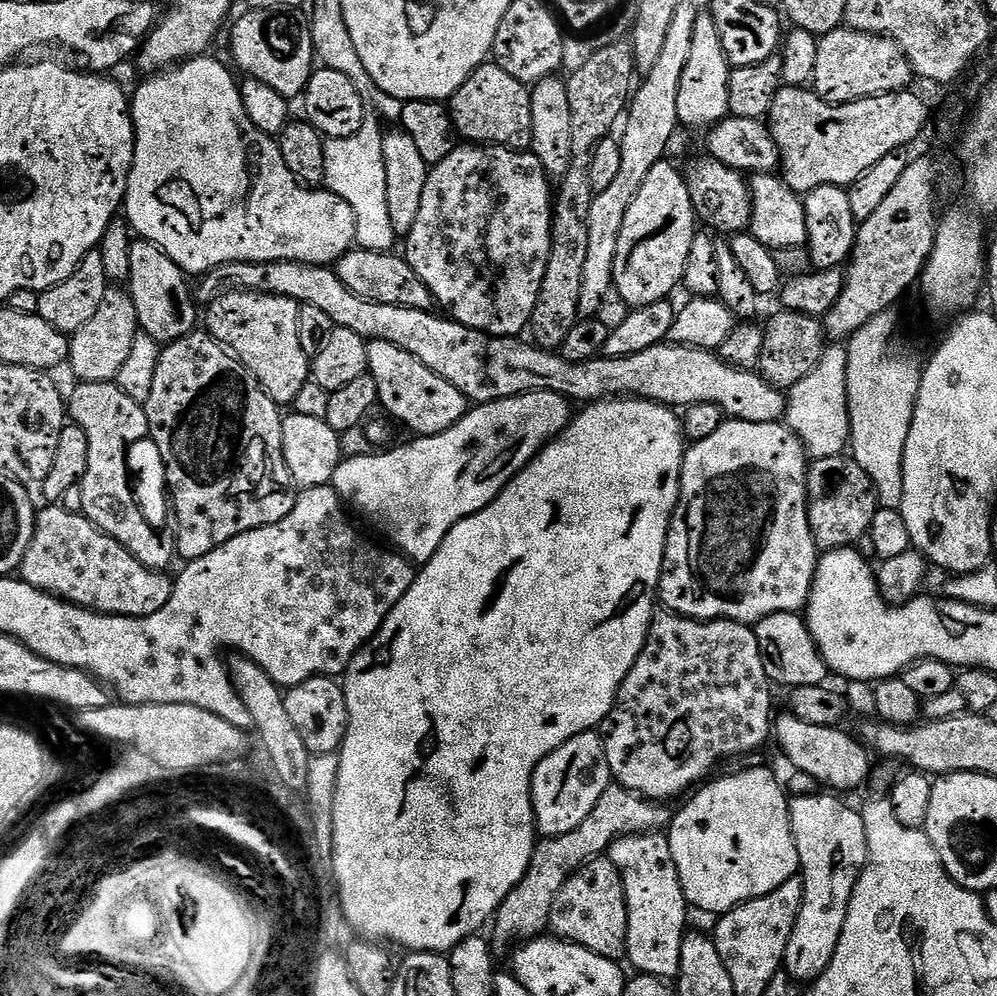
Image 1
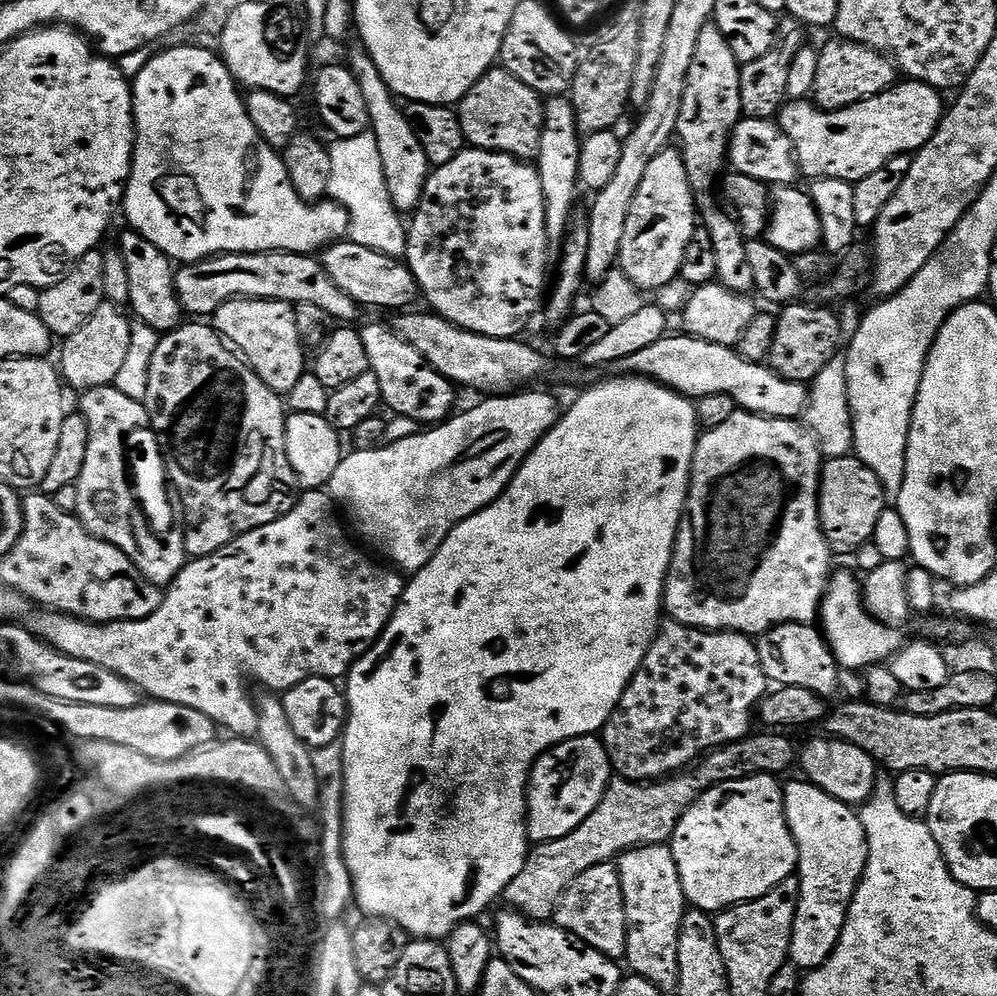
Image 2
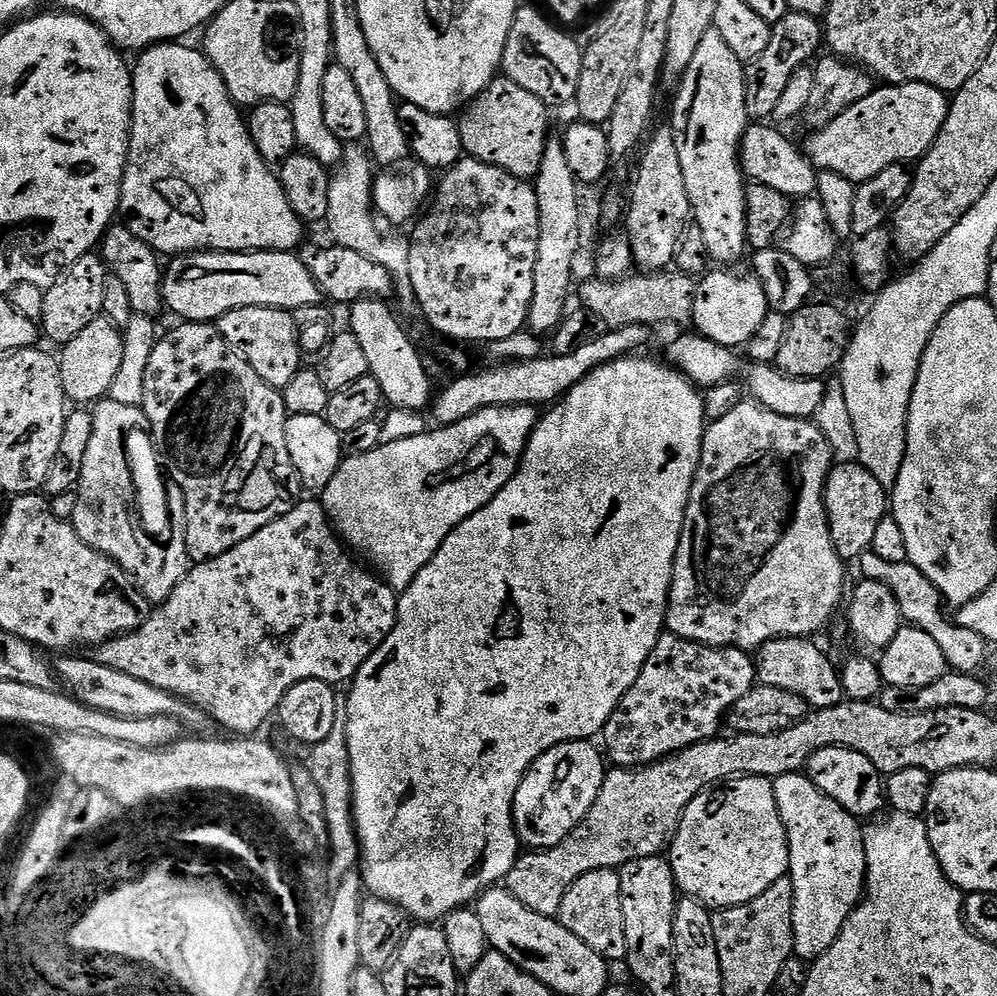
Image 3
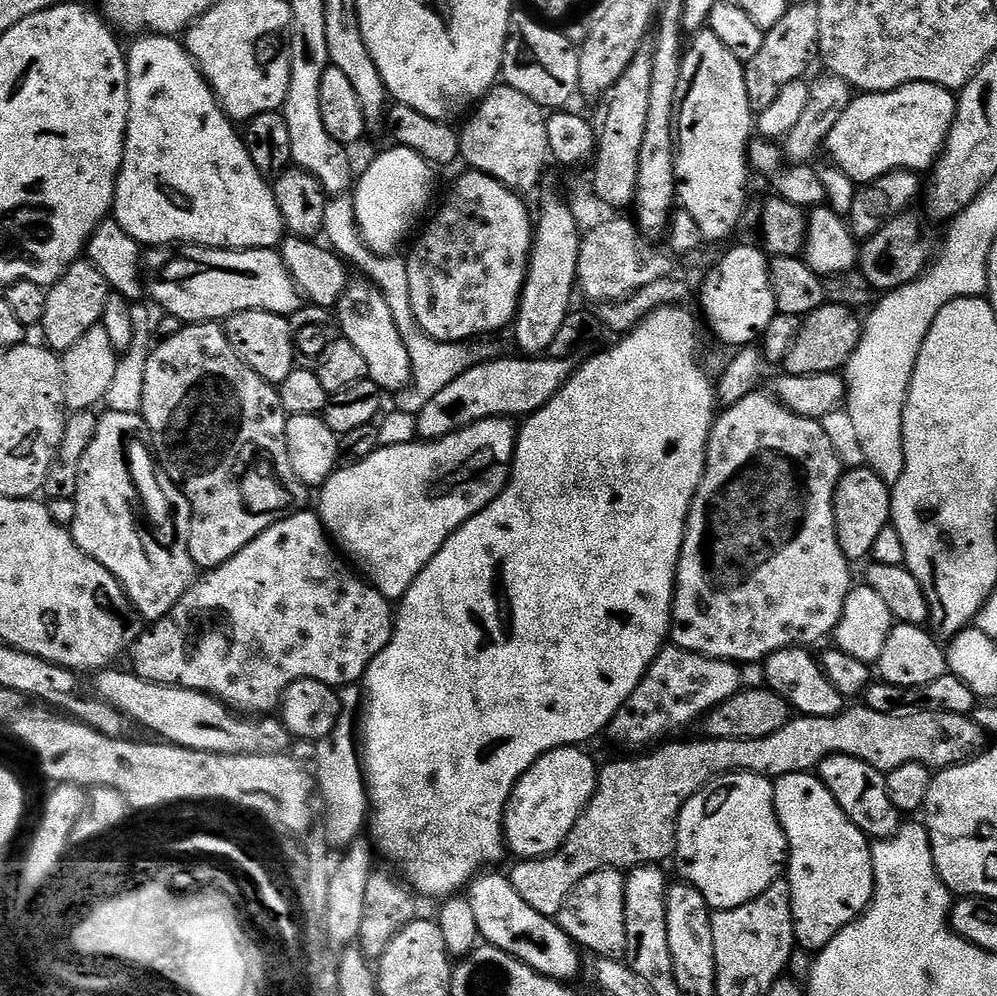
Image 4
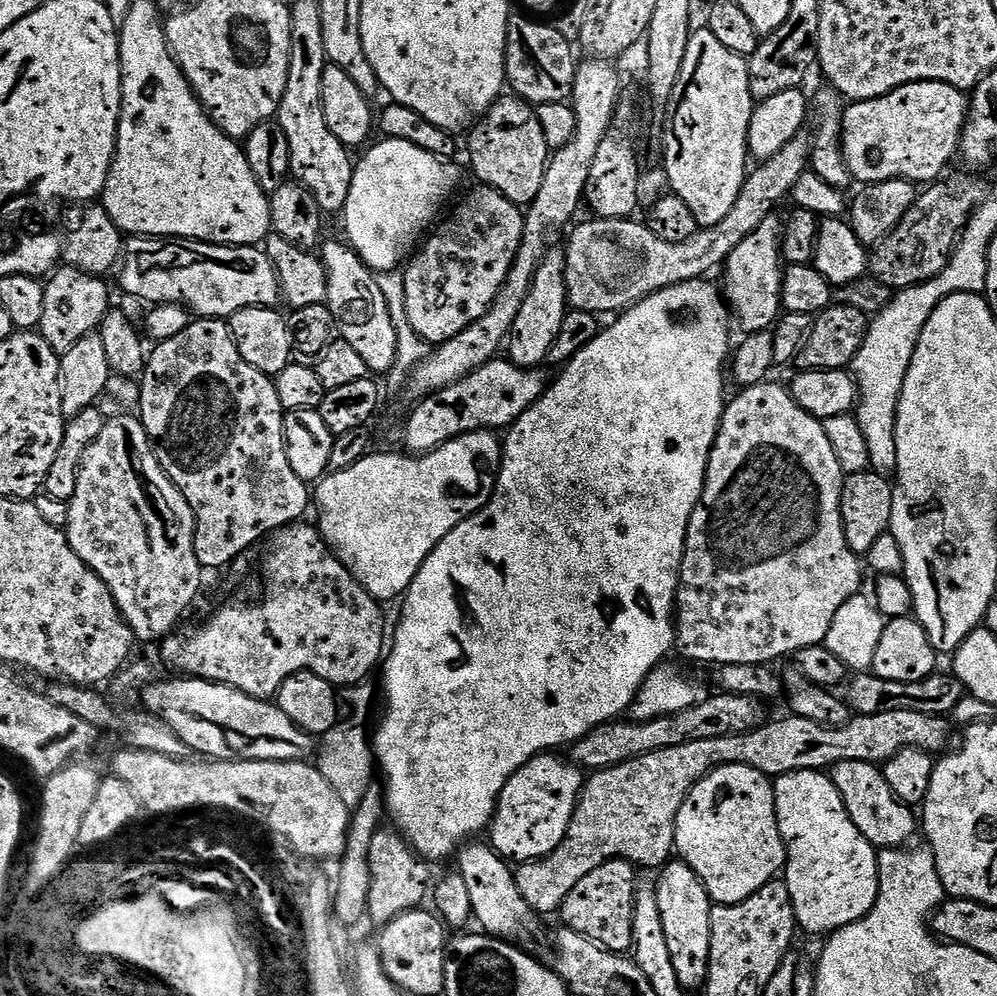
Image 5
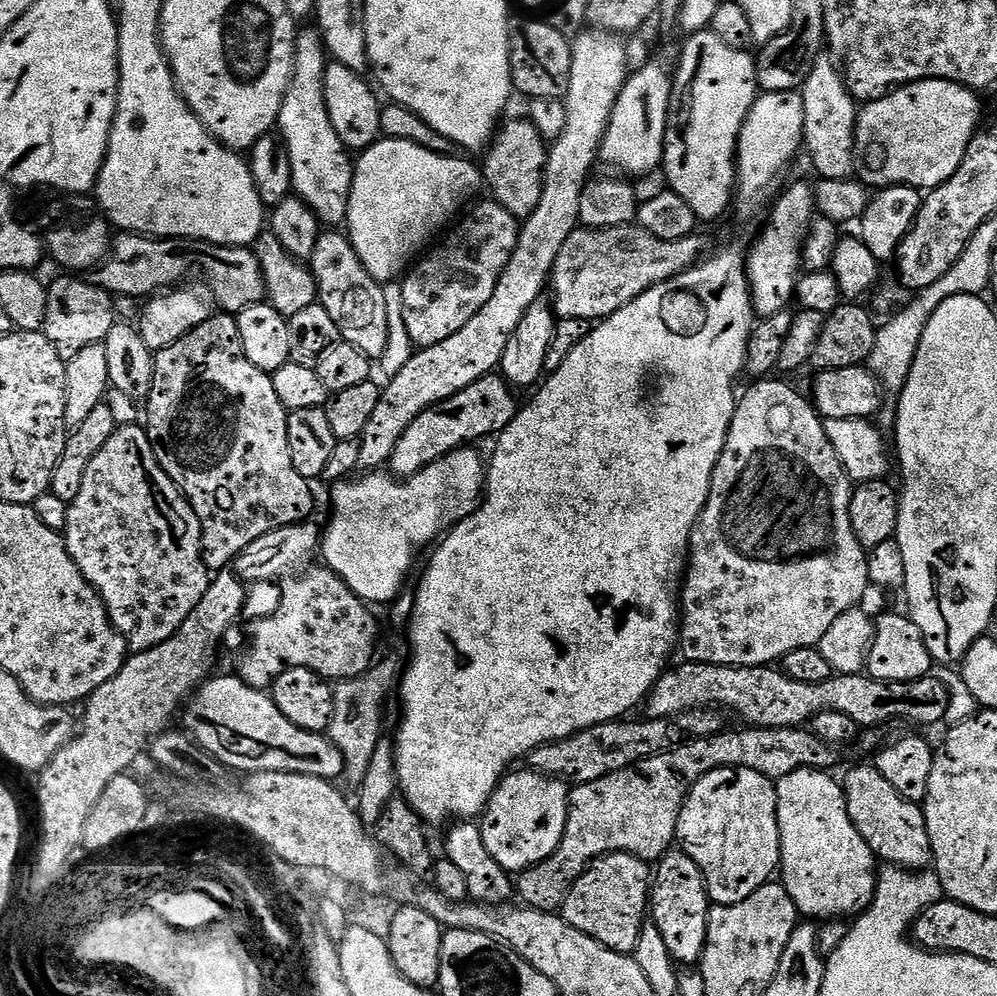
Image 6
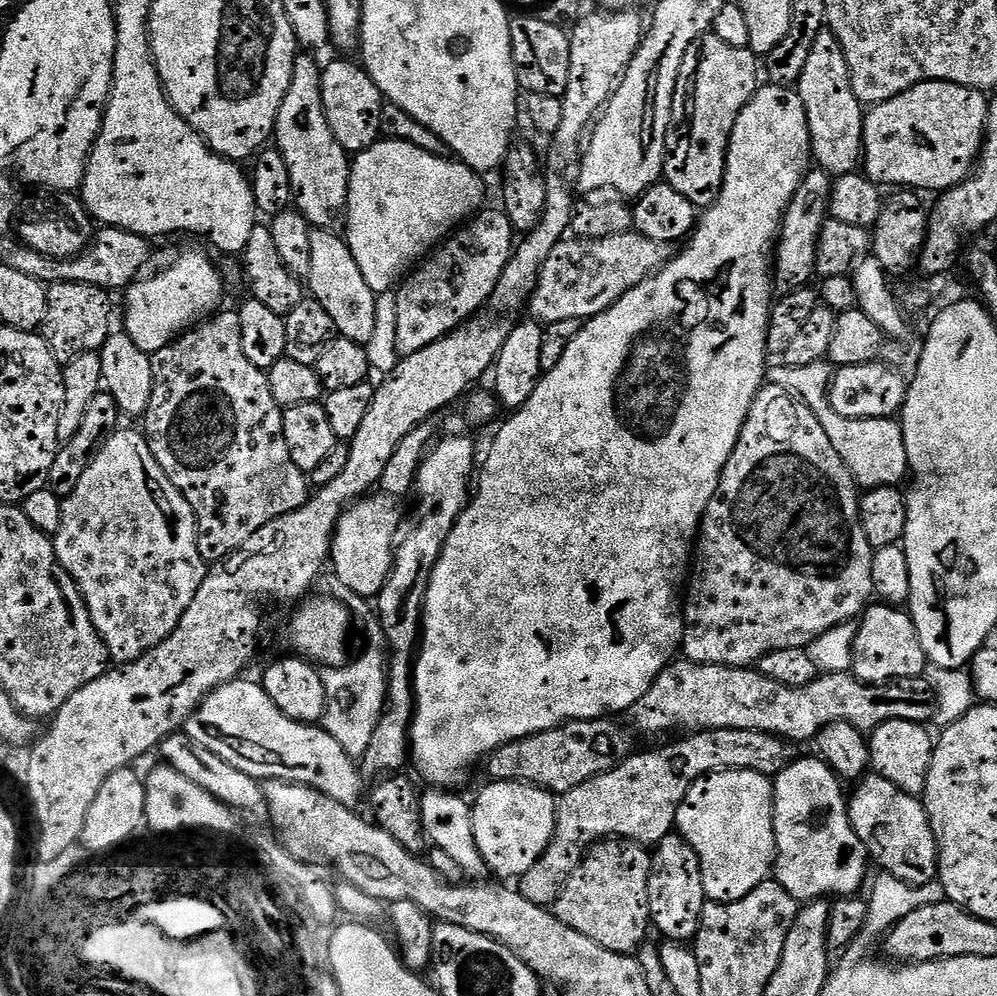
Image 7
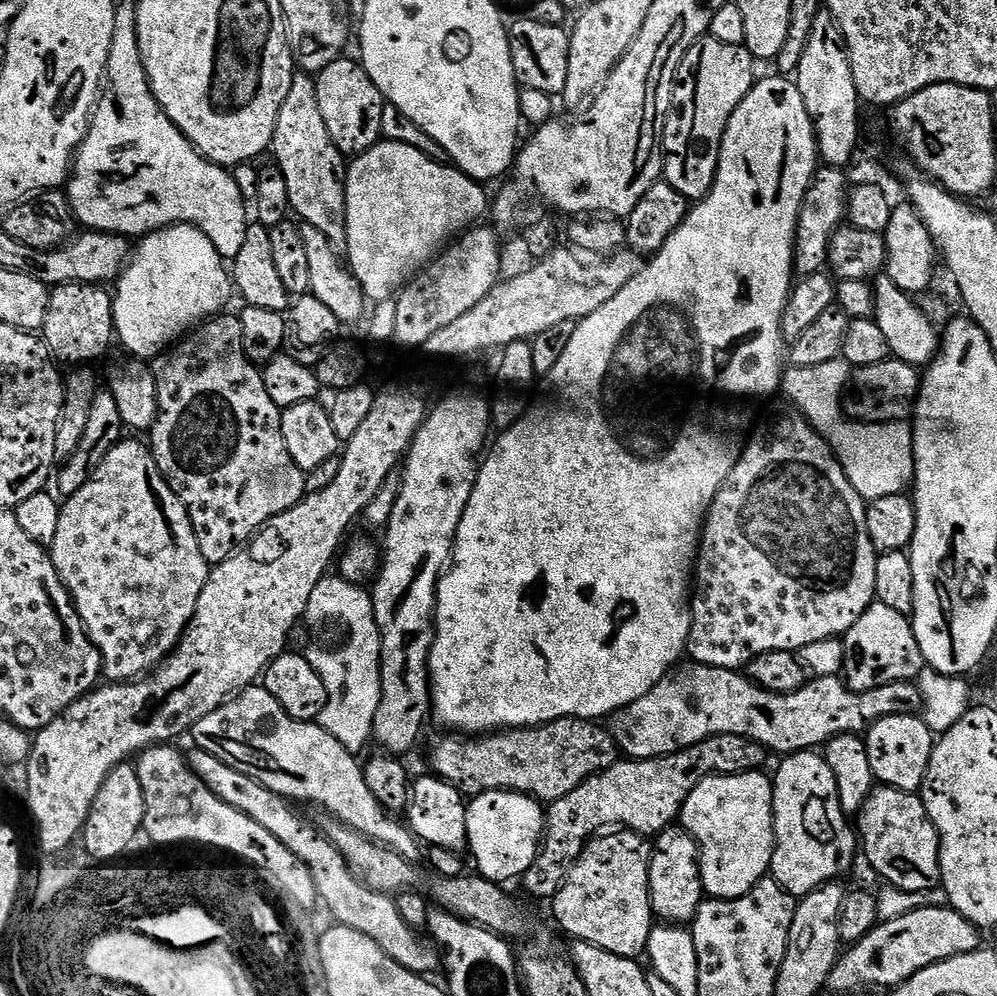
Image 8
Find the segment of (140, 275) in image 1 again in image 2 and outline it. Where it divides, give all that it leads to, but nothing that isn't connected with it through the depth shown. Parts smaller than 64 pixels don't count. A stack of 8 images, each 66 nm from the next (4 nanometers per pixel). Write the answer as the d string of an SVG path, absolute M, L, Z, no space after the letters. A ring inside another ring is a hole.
M124 230L118 241L122 258L126 262L126 271L130 277L130 308L136 311L135 319L148 324L159 334L173 332L185 323L186 313L180 304L180 295L176 289L176 268L174 262L154 242L146 242L142 234Z

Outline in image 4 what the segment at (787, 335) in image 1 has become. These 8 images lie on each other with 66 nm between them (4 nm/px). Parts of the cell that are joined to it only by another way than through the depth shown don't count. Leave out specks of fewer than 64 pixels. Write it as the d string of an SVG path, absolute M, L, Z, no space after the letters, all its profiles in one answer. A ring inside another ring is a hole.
M829 302L808 313L803 317L798 338L794 338L794 346L790 346L790 352L786 354L783 371L790 374L826 374L844 369L860 341L862 320L856 316L859 315L853 309Z

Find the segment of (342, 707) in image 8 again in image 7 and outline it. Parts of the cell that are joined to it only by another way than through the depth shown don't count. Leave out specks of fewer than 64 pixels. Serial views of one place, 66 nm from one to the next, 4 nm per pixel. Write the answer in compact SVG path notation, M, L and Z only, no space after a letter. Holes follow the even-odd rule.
M353 592L347 593L347 608L358 621L359 626L361 624L364 627L364 636L368 639L364 644L364 653L356 661L353 659L342 668L324 668L320 674L326 686L326 702L328 703L322 727L334 737L338 746L342 746L342 750L346 750L346 754L353 758L366 754L388 699L384 631L373 609L372 612L368 609L368 604L369 601L365 597Z

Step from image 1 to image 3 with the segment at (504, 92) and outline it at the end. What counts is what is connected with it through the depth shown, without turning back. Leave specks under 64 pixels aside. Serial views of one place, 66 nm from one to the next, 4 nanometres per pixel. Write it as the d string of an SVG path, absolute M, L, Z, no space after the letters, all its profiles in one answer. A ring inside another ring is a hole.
M507 78L491 80L486 86L486 90L482 90L482 94L478 94L475 100L467 105L459 117L458 123L464 151L471 159L498 166L502 170L514 174L520 180L531 181L540 173L542 154L546 150L546 142L550 135L548 112L550 112L549 105L534 98L534 94L530 94L530 90L522 90L522 86L518 86L518 82Z

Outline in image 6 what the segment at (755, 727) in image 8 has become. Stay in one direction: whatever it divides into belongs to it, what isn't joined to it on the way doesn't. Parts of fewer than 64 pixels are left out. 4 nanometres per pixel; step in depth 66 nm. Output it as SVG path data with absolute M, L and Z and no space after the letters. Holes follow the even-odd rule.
M687 663L681 668L669 667L656 681L646 697L649 717L666 718L688 708L719 706L724 710L733 708L748 726L799 728L818 713L831 710L846 714L857 726L864 726L884 723L891 718L892 708L897 708L902 715L920 724L936 724L945 719L950 706L947 687L932 674L906 682L876 680L867 674L836 674L821 684L803 684L790 679L776 666Z

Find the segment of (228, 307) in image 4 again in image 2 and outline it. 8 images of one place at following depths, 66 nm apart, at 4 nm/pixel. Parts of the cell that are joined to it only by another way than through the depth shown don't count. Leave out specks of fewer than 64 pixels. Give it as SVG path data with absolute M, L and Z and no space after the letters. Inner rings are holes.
M249 252L247 254L229 254L227 256L213 256L210 260L200 260L196 264L186 264L176 268L176 289L180 295L180 304L185 313L194 315L196 318L211 317L228 300L239 300L247 298L249 300L277 300L290 305L309 304L319 306L326 310L341 325L348 326L362 313L361 305L350 298L343 290L338 290L326 274L323 263L315 255L302 252Z

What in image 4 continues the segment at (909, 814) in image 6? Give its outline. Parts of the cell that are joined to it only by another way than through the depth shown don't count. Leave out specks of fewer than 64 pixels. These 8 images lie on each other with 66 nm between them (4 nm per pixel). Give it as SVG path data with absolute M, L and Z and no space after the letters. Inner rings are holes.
M834 754L820 763L818 769L820 781L834 794L838 806L869 838L891 836L902 823L902 814L890 802L888 778L874 766L846 754Z

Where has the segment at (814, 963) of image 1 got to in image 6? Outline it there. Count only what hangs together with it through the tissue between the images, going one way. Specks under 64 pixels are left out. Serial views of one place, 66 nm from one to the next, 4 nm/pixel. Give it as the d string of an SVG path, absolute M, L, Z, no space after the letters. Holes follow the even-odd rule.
M799 768L786 774L776 784L778 798L778 830L780 831L779 875L785 890L794 898L794 906L801 917L813 921L828 920L831 916L859 914L872 902L876 893L878 860L870 846L858 834L848 813L844 790L839 779L827 776L818 768Z

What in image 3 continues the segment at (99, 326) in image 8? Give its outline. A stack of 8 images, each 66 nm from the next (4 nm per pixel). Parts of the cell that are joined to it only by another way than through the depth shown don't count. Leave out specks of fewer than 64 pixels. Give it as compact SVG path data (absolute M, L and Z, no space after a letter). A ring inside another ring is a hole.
M95 251L87 252L74 266L60 277L60 281L46 289L44 297L46 303L42 309L42 318L38 321L45 337L56 343L56 346L69 344L78 338L81 330L86 330L90 322L94 322L103 313L102 294L106 290L106 278L110 275L104 257Z

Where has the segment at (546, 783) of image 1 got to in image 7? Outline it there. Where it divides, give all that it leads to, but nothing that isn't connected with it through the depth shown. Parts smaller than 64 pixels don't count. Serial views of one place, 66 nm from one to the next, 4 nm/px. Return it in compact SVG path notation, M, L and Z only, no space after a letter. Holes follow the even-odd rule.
M492 780L488 785L477 794L476 800L471 801L472 817L474 818L474 842L478 846L478 850L482 854L482 858L486 862L489 873L496 878L508 878L504 876L512 876L518 878L522 874L526 874L526 870L530 870L530 866L534 866L534 862L538 862L538 858L546 851L549 842L552 841L552 835L556 829L556 806L558 800L553 793L546 791L545 788L539 788L533 784L519 784L516 780Z

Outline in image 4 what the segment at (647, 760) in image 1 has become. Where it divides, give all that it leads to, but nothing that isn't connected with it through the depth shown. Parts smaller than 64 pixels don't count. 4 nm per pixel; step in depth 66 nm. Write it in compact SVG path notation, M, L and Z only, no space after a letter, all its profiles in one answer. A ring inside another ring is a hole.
M665 646L646 670L642 682L638 682L634 694L630 694L618 714L614 714L610 733L618 743L636 748L632 750L644 750L665 738L675 737L680 734L675 732L690 727L695 720L696 723L703 721L707 712L741 691L739 671L741 669L733 661Z

